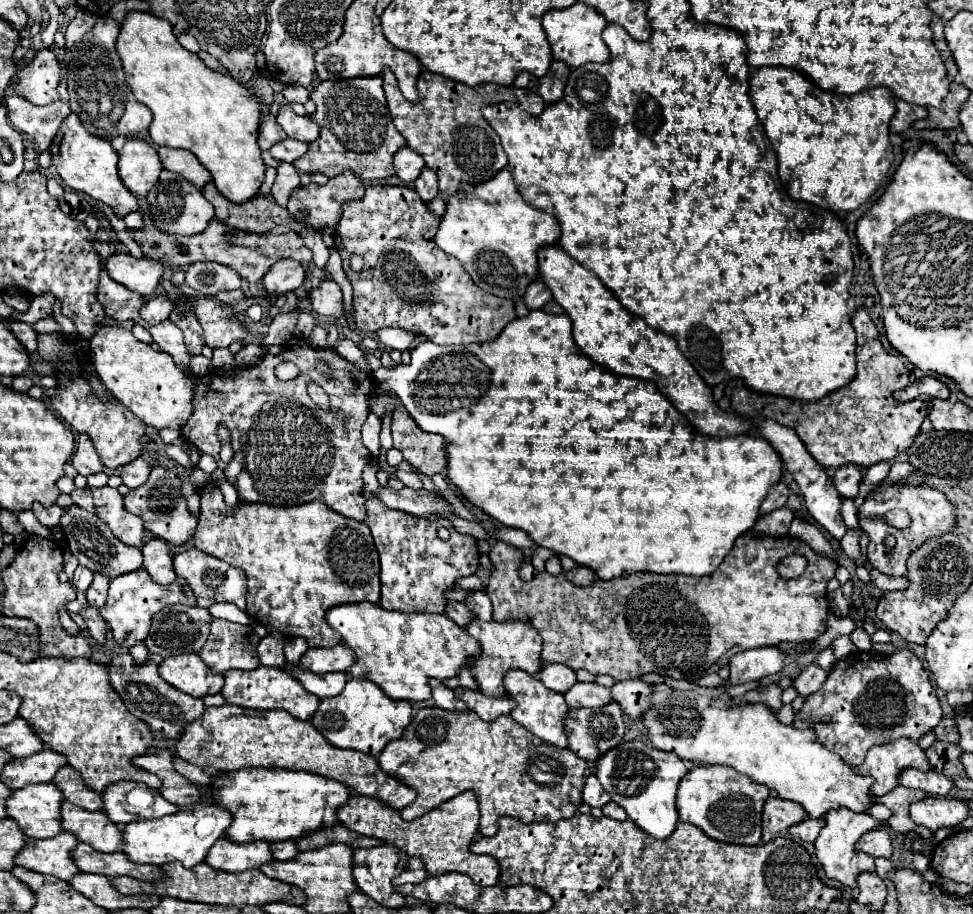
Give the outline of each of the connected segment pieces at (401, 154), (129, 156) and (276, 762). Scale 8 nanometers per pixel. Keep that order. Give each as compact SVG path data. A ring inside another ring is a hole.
M400 148L394 154L394 170L396 170L396 176L402 178L406 184L410 184L412 180L416 180L416 176L420 174L422 168L424 168L424 160L414 150Z
M128 138L118 156L118 172L124 186L136 196L146 196L162 172L158 152L140 138Z
M234 704L206 708L200 720L188 724L184 736L176 744L176 754L194 766L224 772L256 766L314 772L350 786L354 794L376 796L396 810L416 800L416 790L384 774L374 756L328 744L310 720L296 720L284 710L248 710Z

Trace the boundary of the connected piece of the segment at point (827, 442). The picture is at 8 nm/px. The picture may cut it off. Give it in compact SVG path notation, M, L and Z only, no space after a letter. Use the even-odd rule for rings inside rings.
M860 308L854 312L852 326L858 338L858 348L856 348L858 364L856 364L856 378L848 386L828 394L822 400L806 402L796 398L754 392L742 380L732 378L728 382L732 392L732 410L746 418L754 420L770 418L776 420L778 424L794 428L800 440L814 456L814 460L826 470L840 468L848 462L854 462L864 468L890 460L900 452L904 452L912 444L912 436L920 432L920 424L928 414L930 402L918 398L904 404L896 402L892 394L898 388L906 388L910 384L910 376L904 362L898 356L888 354L884 350L882 342L878 340L878 330L866 310Z

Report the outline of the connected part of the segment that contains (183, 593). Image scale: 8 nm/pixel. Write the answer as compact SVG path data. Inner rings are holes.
M136 570L136 572L128 572L122 576L116 576L110 582L108 588L108 600L106 604L100 608L100 616L104 618L104 622L110 626L114 640L124 646L124 648L132 648L138 642L144 642L152 624L152 616L172 604L186 604L186 606L196 606L196 596L194 592L188 588L186 580L176 578L172 584L162 586L156 584L150 574L146 570Z

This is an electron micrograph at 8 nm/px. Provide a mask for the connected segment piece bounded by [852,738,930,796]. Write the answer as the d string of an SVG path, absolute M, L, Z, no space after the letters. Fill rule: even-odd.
M900 738L888 744L872 746L866 754L866 760L852 770L860 776L872 776L872 794L884 796L886 792L898 786L898 774L904 768L918 768L922 772L930 770L924 750L918 742L910 738Z

